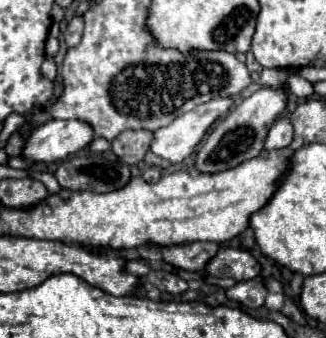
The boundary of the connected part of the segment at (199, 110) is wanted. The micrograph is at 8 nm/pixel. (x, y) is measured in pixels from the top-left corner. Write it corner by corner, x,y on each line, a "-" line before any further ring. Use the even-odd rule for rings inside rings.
225,97
197,105
195,109
183,113
183,117
177,117
171,125
155,131
151,151
169,163
181,163
195,151
207,129
223,117
231,105
233,99

